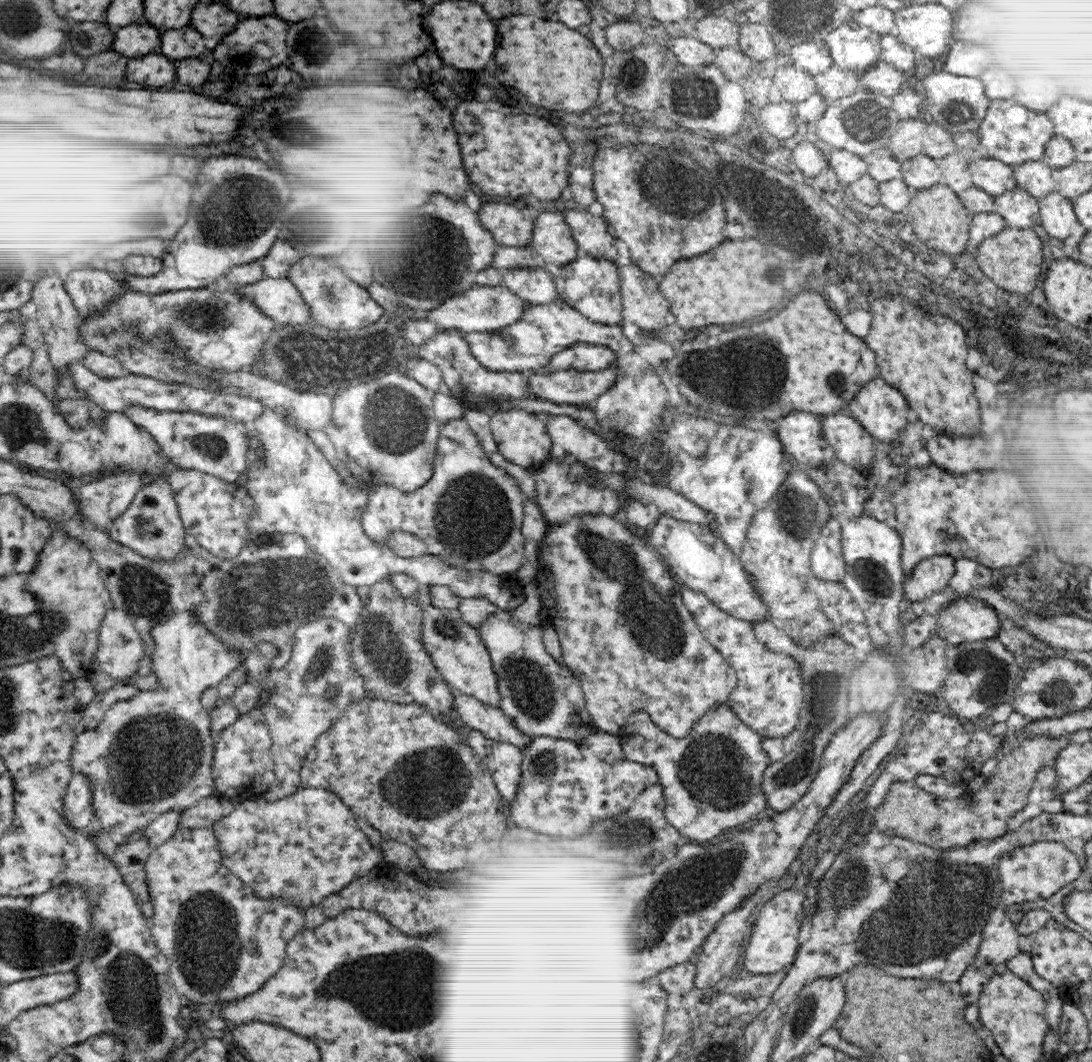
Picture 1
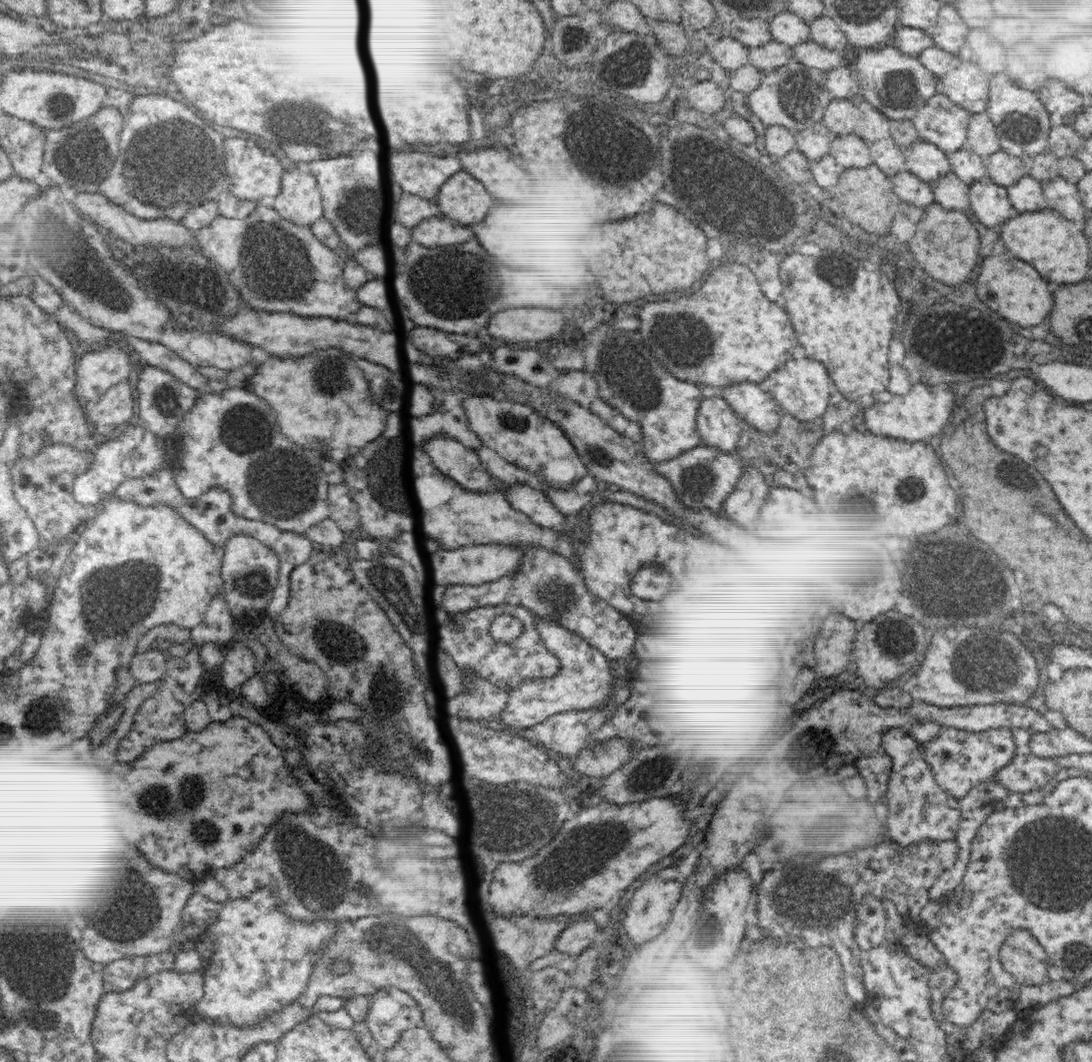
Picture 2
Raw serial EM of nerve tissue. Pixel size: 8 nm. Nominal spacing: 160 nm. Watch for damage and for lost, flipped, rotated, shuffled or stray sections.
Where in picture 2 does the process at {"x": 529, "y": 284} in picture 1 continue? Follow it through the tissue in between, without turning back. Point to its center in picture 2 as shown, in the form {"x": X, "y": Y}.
{"x": 434, "y": 232}

